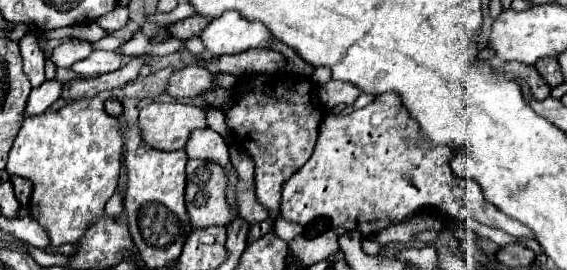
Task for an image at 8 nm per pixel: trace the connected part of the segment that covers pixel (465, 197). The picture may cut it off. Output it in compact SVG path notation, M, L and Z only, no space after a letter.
M384 92L372 104L350 114L328 114L320 124L320 136L310 160L296 170L282 188L280 212L286 220L306 226L318 216L330 218L332 226L342 226L348 232L362 232L372 236L380 228L388 228L408 220L414 212L432 206L453 221L465 222L471 217L480 224L500 228L512 236L534 238L534 234L518 220L506 216L500 208L486 202L477 182L460 178L452 172L450 160L456 154L452 146L428 146L422 140L418 122L410 116L408 108L396 92Z

